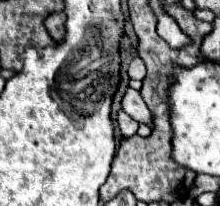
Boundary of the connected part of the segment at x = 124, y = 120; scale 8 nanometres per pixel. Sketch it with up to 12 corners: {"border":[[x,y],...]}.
{"border":[[118,112],[118,126],[126,138],[134,136],[138,122]]}

